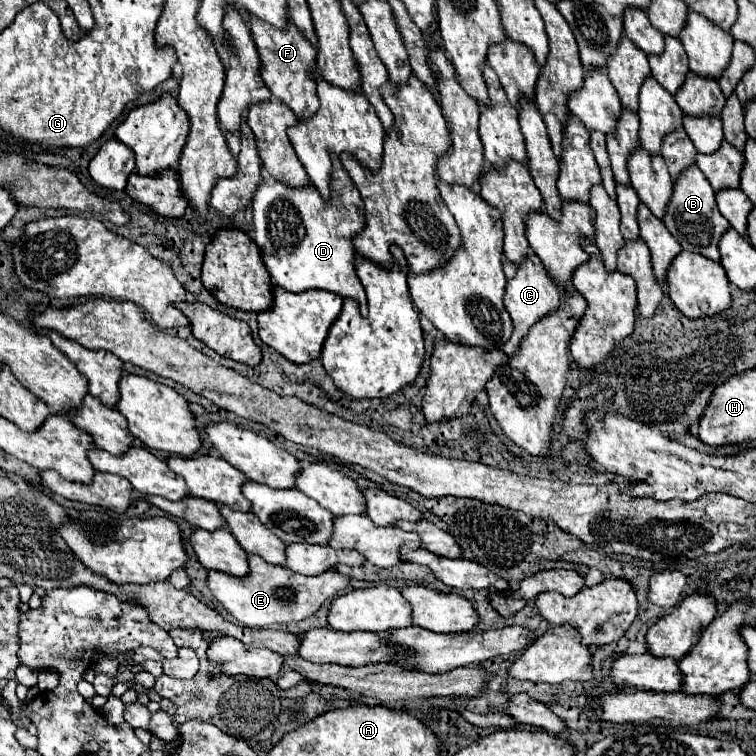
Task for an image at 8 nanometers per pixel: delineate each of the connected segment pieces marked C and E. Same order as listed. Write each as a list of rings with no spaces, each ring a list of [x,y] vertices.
[[[529,253],[529,255],[527,255],[527,259],[519,265],[517,275],[507,283],[505,309],[509,311],[509,315],[511,315],[511,319],[513,319],[515,329],[513,329],[511,339],[503,345],[503,351],[505,351],[509,357],[511,357],[511,355],[515,355],[515,351],[517,351],[519,343],[523,341],[523,335],[527,335],[529,327],[531,327],[533,323],[537,323],[539,319],[547,317],[551,311],[557,311],[557,307],[559,307],[559,305],[561,305],[561,293],[559,293],[559,289],[553,285],[551,277],[547,275],[547,271],[545,271],[543,263],[539,261],[539,257],[537,257],[537,255],[533,255],[533,253]]]
[[[249,555],[249,573],[245,577],[233,577],[221,571],[209,571],[207,587],[213,597],[245,627],[265,629],[277,623],[303,621],[311,617],[329,597],[341,593],[349,585],[349,577],[337,571],[325,571],[317,577],[303,577],[287,567],[271,565],[259,555]]]

